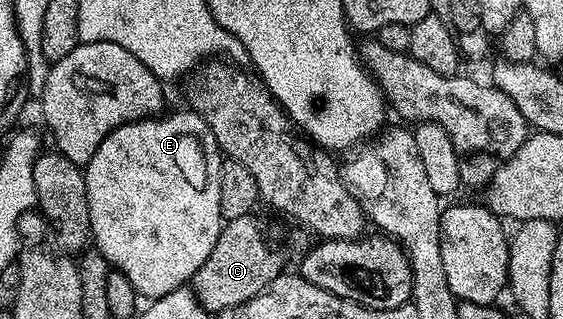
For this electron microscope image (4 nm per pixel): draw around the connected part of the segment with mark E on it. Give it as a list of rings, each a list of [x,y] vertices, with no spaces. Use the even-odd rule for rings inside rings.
[[[190,109],[175,111],[172,115],[167,114],[163,113],[158,117],[138,119],[113,129],[113,133],[109,133],[105,137],[105,141],[101,141],[97,153],[93,153],[93,157],[85,165],[89,221],[91,222],[91,239],[93,240],[94,250],[101,252],[105,261],[110,263],[114,270],[125,273],[125,277],[129,277],[129,285],[133,285],[135,292],[147,301],[160,299],[165,297],[165,293],[173,293],[178,287],[190,284],[191,278],[197,273],[197,269],[201,269],[201,265],[205,265],[205,257],[209,257],[209,253],[213,253],[213,245],[217,245],[217,237],[225,222],[221,213],[221,181],[219,180],[225,159],[209,129],[209,125],[196,111]]]

